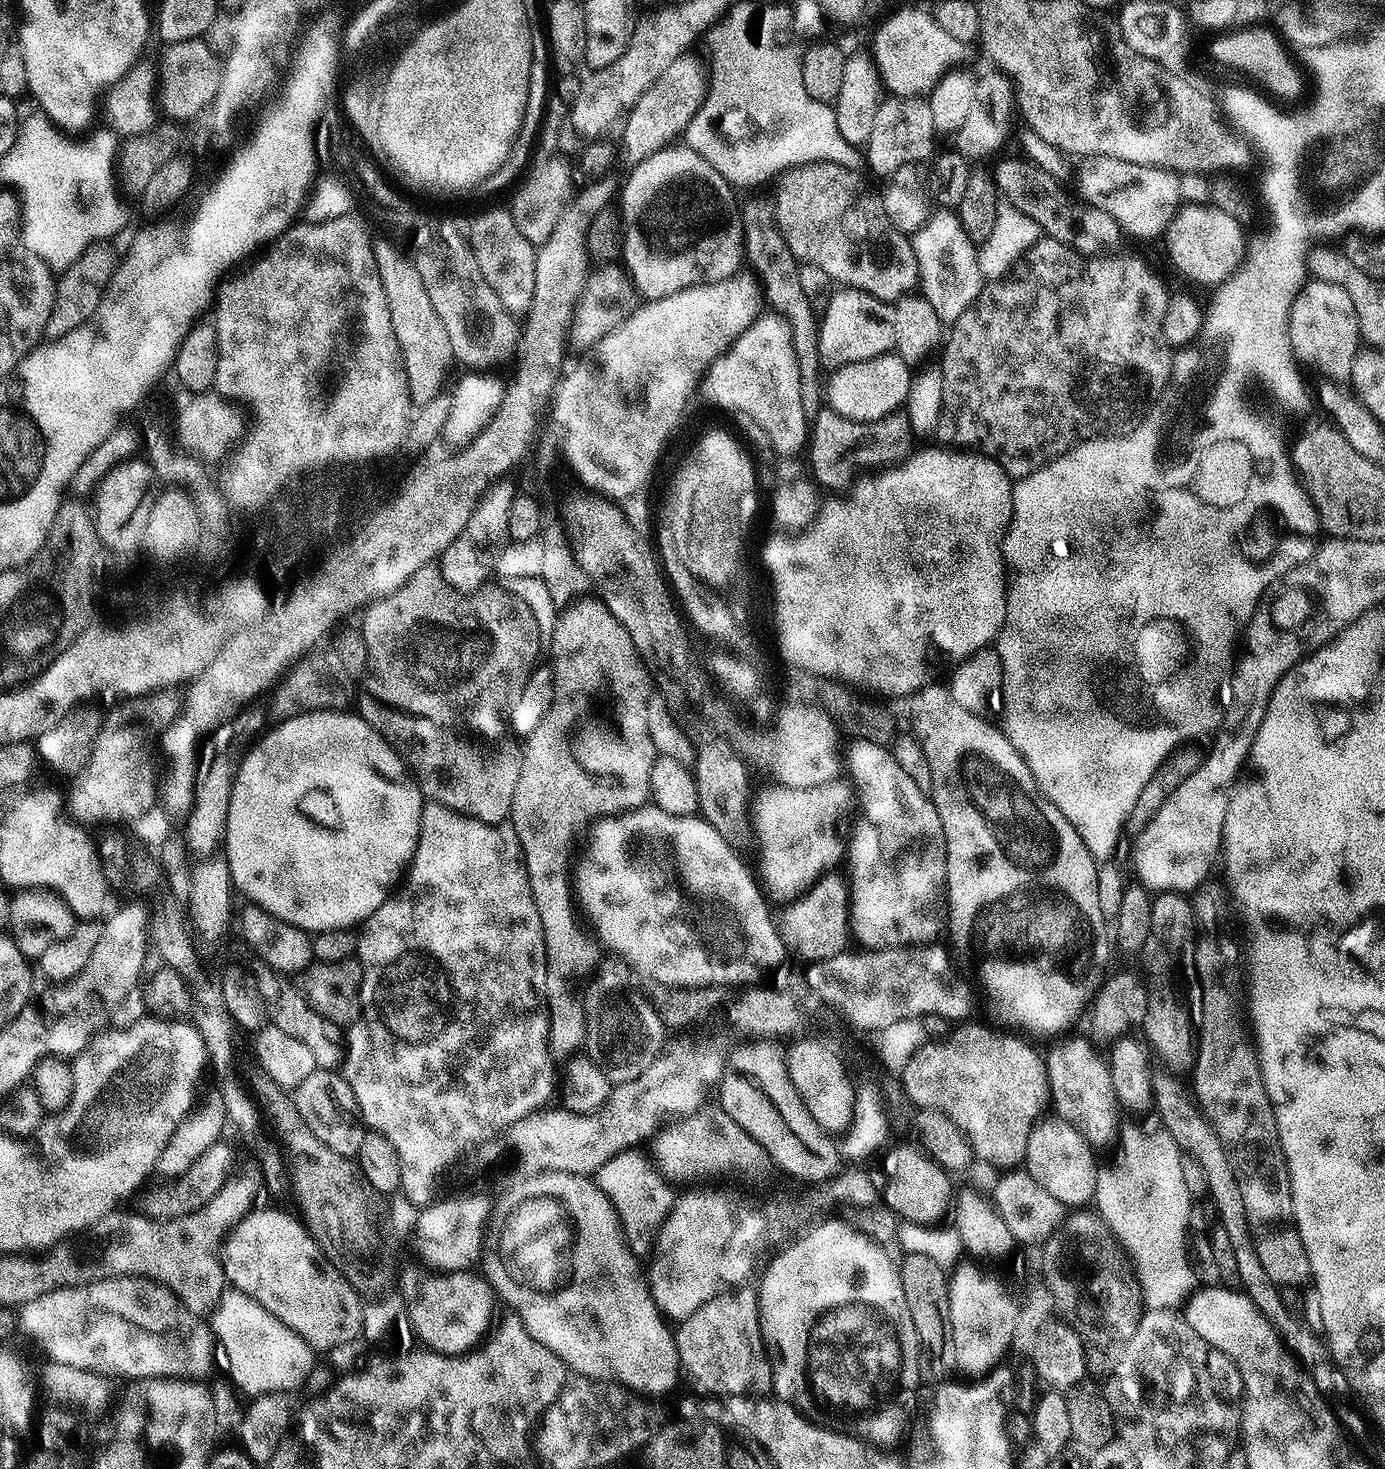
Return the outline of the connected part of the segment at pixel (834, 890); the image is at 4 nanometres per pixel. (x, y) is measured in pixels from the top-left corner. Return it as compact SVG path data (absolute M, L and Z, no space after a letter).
M832 870L808 885L803 894L783 905L778 931L785 945L793 948L805 962L821 962L845 951L850 943L849 881Z

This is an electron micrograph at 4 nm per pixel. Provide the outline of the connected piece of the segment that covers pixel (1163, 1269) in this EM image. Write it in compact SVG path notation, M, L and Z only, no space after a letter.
M1136 1124L1126 1125L1120 1132L1120 1153L1116 1161L1113 1164L1101 1163L1096 1170L1095 1211L1107 1222L1128 1253L1141 1286L1145 1309L1176 1308L1185 1301L1194 1284L1194 1264L1190 1259L1188 1236L1188 1219L1192 1216L1194 1197L1182 1176L1180 1145L1167 1130L1159 1131L1147 1132Z

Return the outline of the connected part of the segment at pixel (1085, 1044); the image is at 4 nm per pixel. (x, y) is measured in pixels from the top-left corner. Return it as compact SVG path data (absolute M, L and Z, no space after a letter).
M1082 1037L1064 1040L1056 1044L1043 1057L1048 1071L1048 1090L1051 1103L1056 1103L1055 1115L1075 1124L1081 1132L1100 1136L1111 1130L1114 1124L1114 1093L1107 1063L1092 1049L1092 1044Z

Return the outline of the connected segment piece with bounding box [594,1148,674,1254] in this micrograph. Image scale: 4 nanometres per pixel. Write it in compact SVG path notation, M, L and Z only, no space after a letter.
M627 1148L625 1152L611 1156L594 1173L596 1185L616 1208L616 1217L620 1220L624 1240L636 1254L647 1253L651 1249L656 1229L668 1216L674 1199L673 1185L657 1171L653 1161L645 1153L644 1156L636 1148Z

